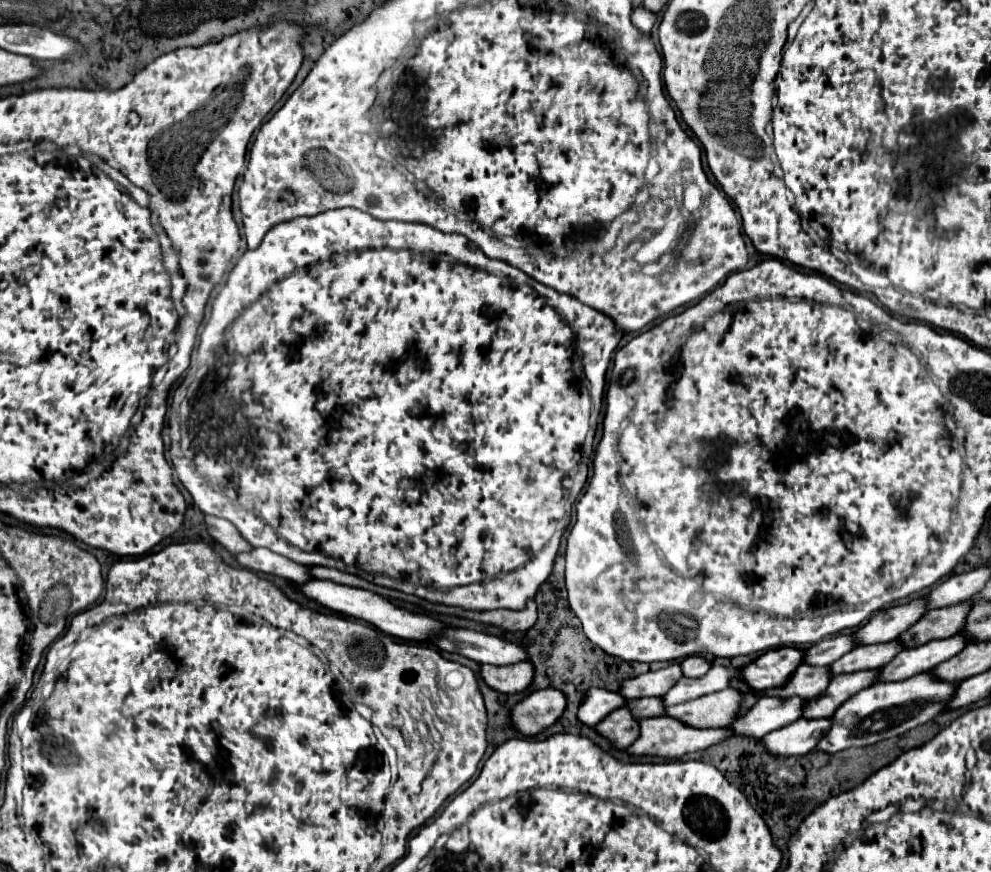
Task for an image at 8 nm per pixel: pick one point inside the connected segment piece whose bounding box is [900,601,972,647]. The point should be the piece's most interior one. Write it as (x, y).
(939, 623)

